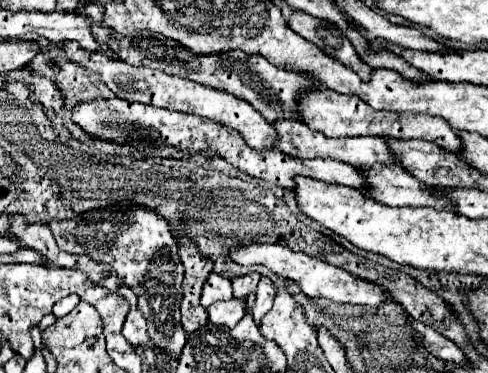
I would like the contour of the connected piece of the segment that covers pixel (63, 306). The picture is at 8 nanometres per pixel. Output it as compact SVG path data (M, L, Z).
M72 294L72 296L66 296L66 298L62 298L60 302L56 302L56 304L54 304L52 314L54 314L56 318L62 318L62 316L64 316L64 314L68 314L68 312L78 304L78 302L80 302L80 298L78 298L78 296L74 296L74 294Z

